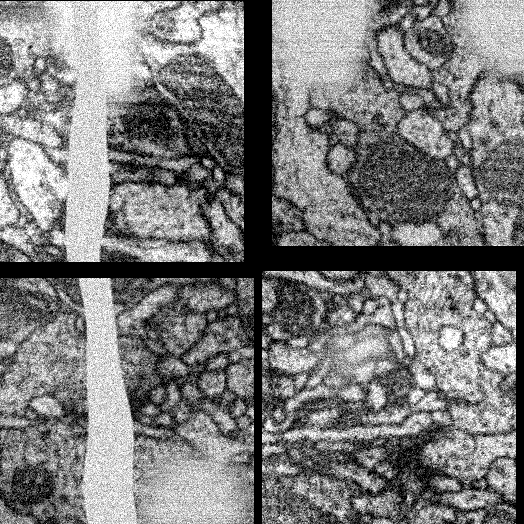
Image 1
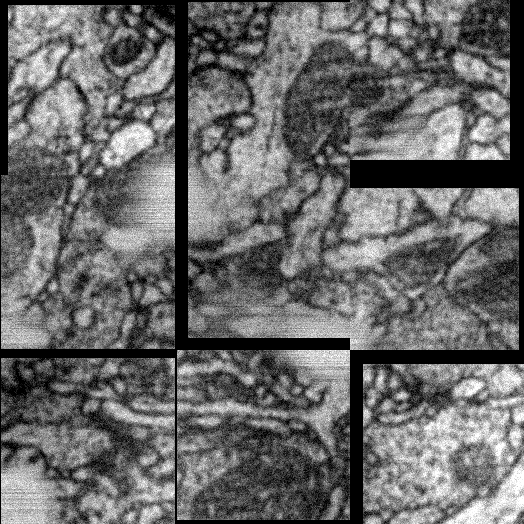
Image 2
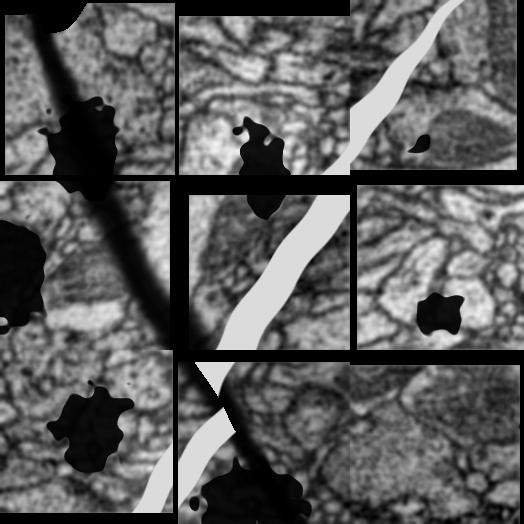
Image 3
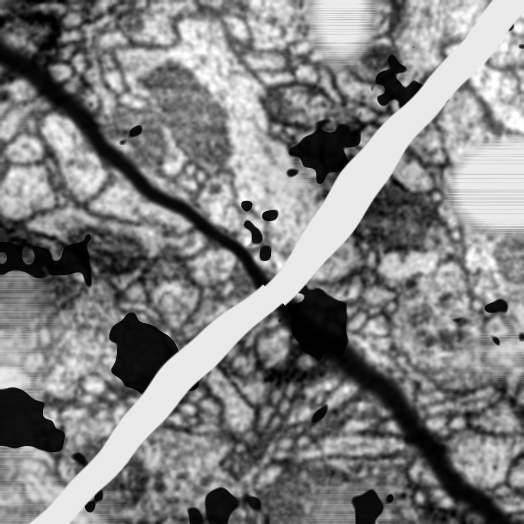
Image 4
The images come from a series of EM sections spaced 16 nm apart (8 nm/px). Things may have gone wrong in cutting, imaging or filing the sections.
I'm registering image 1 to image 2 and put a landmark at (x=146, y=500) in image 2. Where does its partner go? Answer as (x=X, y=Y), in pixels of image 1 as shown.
(x=385, y=513)

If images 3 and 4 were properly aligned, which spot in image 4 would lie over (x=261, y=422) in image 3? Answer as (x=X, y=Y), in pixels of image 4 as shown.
(x=224, y=291)

